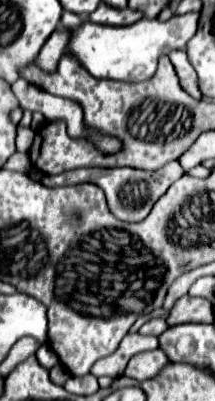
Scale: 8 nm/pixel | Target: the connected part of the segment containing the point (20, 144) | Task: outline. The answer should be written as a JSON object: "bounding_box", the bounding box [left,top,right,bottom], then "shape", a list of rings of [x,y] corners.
{"bounding_box":[16,125,34,153],"shape":[[[18,125],[18,139],[16,139],[16,147],[20,153],[28,153],[30,145],[32,145],[32,139],[34,139],[34,131],[28,129],[28,127],[22,127]]]}

